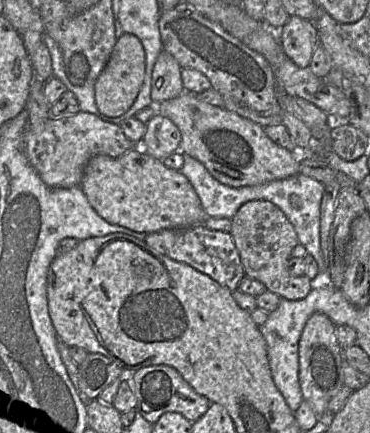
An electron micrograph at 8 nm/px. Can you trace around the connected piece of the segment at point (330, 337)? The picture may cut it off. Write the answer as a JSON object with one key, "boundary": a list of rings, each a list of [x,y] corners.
{"boundary":[[[313,313],[307,320],[298,345],[299,382],[303,395],[315,414],[328,414],[330,399],[344,385],[344,351],[336,336],[336,324],[324,313]]]}

